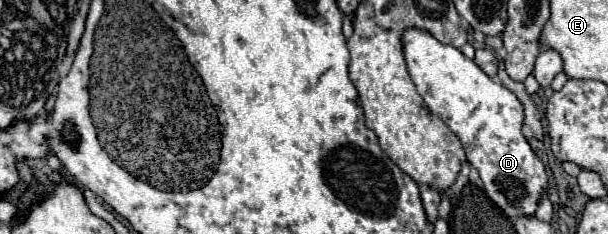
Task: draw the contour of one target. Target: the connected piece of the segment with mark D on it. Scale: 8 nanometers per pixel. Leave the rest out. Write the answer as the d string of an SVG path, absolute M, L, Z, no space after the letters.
M408 28L402 34L402 46L404 46L404 58L408 64L408 72L412 76L412 82L418 88L418 94L424 98L424 104L432 114L436 114L462 142L466 150L468 162L478 168L480 178L484 182L484 190L490 196L490 200L506 214L506 216L532 216L536 212L538 200L548 190L548 176L544 170L544 164L538 160L538 156L532 152L528 140L522 134L522 120L524 110L518 98L506 90L500 82L488 78L474 60L466 58L458 48L438 42L430 32Z

